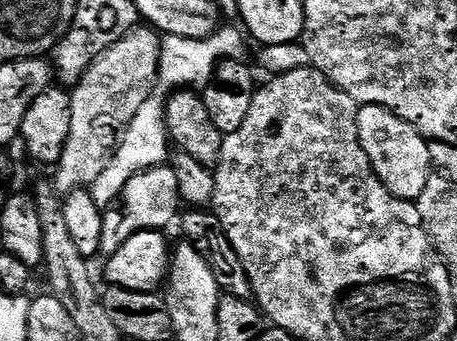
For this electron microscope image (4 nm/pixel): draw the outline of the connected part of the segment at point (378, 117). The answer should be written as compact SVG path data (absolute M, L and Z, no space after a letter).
M362 106L357 112L357 124L359 141L381 184L400 199L420 199L429 180L429 172L433 170L433 158L429 155L430 140L422 137L411 125L407 125L407 121L382 107Z

